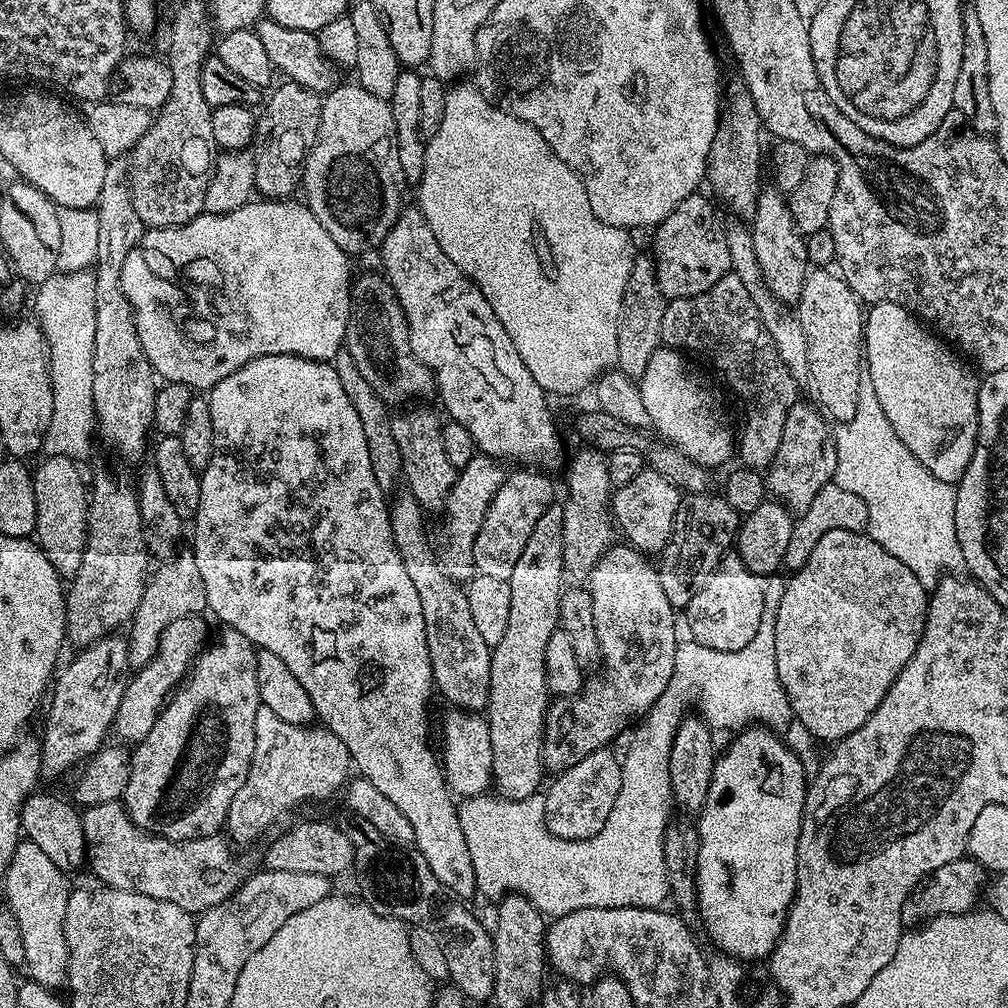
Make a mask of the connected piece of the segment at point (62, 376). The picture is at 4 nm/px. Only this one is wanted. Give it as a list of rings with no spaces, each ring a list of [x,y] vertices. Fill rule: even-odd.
[[[93,271],[58,272],[37,287],[34,302],[35,321],[47,340],[48,372],[53,394],[43,451],[50,456],[70,457],[78,462],[87,456],[96,426],[92,406],[96,290]]]

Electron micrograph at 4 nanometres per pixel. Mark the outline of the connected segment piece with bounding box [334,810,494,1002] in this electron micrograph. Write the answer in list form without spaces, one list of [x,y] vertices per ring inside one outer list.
[[[341,810],[334,817],[337,828],[350,838],[352,863],[356,880],[360,883],[359,895],[365,904],[379,916],[395,916],[413,928],[421,928],[438,942],[449,971],[448,980],[469,1001],[492,1000],[494,990],[494,946],[492,934],[467,908],[463,899],[457,898],[434,878],[434,870],[426,866],[426,858],[415,847],[391,844],[378,834],[366,818],[358,818],[353,812]]]

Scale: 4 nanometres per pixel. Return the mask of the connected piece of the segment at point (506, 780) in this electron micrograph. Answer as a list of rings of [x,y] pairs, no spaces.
[[[554,502],[546,510],[546,514],[542,514],[542,518],[538,518],[538,523],[534,525],[534,530],[530,533],[530,539],[527,540],[526,547],[522,549],[522,555],[519,556],[518,563],[514,566],[514,574],[510,574],[510,578],[507,580],[510,586],[510,618],[506,625],[506,634],[503,635],[502,642],[498,642],[498,646],[492,649],[492,661],[490,662],[490,694],[488,695],[486,721],[489,726],[490,743],[493,751],[492,783],[495,791],[506,800],[521,800],[522,798],[530,798],[531,796],[537,795],[537,793],[541,791],[540,779],[546,776],[546,769],[544,766],[544,719],[548,717],[550,693],[548,691],[548,679],[546,678],[546,666],[544,663],[546,662],[546,642],[550,642],[550,634],[554,634],[554,630],[558,627],[560,622],[560,594],[562,591],[560,579],[564,580],[566,576],[563,566],[563,518],[563,503]]]

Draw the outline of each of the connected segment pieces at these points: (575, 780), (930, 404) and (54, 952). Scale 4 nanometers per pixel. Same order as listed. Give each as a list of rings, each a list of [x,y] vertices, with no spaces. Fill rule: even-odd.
[[[600,748],[586,754],[582,762],[570,766],[570,770],[559,773],[549,786],[544,797],[544,821],[555,836],[563,840],[589,840],[606,826],[614,802],[618,802],[618,792],[622,790],[621,757],[612,750]]]
[[[878,302],[867,309],[864,322],[862,356],[866,361],[866,370],[870,374],[870,382],[874,382],[874,394],[878,394],[882,414],[886,414],[886,418],[890,418],[890,426],[894,426],[894,434],[898,434],[898,438],[902,438],[902,442],[906,442],[906,450],[910,450],[910,454],[914,454],[914,458],[918,458],[918,462],[922,462],[922,466],[926,466],[926,470],[930,470],[930,474],[934,474],[934,478],[942,478],[942,482],[953,486],[959,484],[962,474],[966,474],[966,466],[970,466],[970,458],[976,449],[976,435],[978,434],[978,390],[980,389],[980,380],[974,371],[973,365],[961,359],[935,331],[929,330],[912,313],[907,312],[905,308],[898,306],[894,302]]]
[[[21,839],[14,850],[14,858],[10,858],[10,866],[2,878],[4,896],[7,907],[18,918],[18,926],[22,930],[22,943],[26,945],[24,964],[28,968],[27,975],[42,986],[53,990],[65,987],[68,978],[68,947],[66,946],[66,902],[70,891],[69,877],[61,868],[50,862],[50,857],[40,850],[32,840]]]

